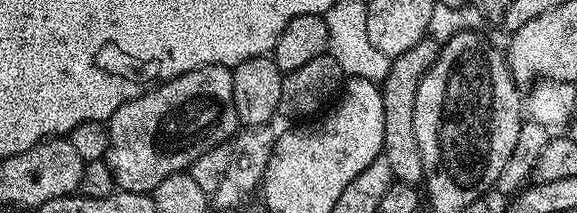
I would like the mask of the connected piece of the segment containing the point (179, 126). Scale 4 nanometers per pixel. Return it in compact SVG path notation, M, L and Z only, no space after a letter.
M206 65L159 83L142 97L122 105L106 123L106 162L120 191L152 193L171 174L187 172L192 162L237 134L232 68Z

